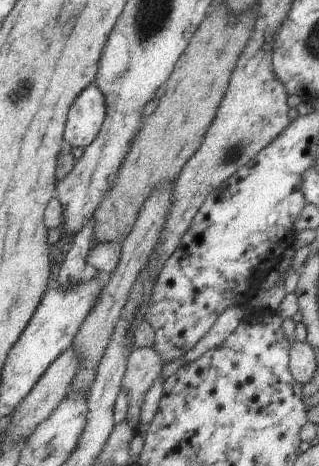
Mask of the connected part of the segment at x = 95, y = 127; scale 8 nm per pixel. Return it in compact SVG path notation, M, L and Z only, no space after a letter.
M97 83L84 91L72 106L67 132L67 143L88 149L99 139L108 115L106 94Z

